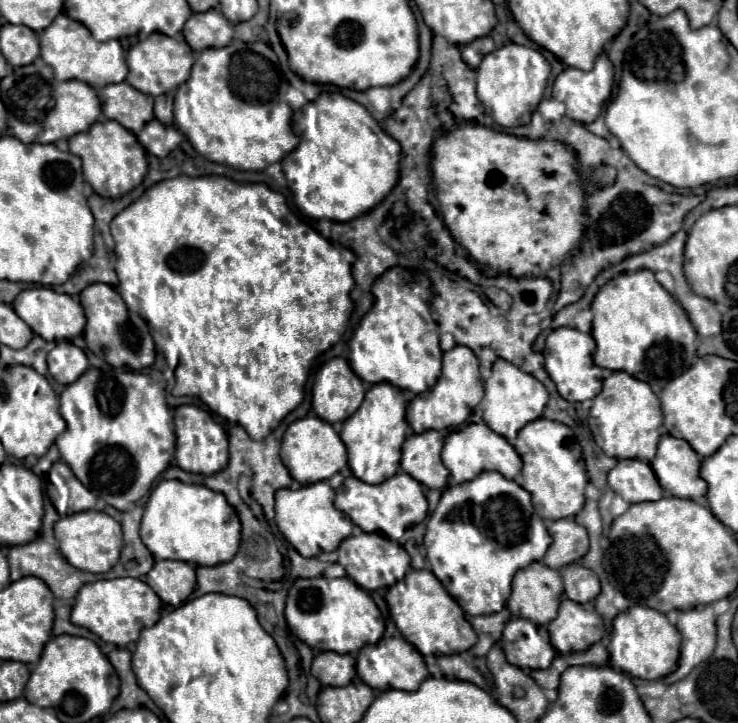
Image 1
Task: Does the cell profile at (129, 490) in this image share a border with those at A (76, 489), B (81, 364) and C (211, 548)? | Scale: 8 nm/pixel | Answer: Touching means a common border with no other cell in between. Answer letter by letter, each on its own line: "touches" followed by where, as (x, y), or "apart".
A: touches (78, 479)
B: touches (80, 375)
C: touches (151, 488)

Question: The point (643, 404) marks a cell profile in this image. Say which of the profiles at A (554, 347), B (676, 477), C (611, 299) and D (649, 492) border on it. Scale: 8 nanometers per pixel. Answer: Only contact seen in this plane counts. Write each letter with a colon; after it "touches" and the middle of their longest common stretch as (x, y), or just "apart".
A: touches (601, 386)
B: touches (657, 446)
C: touches (630, 375)
D: touches (635, 458)

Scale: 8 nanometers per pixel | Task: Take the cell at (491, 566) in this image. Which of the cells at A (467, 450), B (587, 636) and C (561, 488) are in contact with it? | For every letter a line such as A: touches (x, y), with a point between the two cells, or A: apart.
A: touches (486, 471)
B: apart
C: touches (530, 500)

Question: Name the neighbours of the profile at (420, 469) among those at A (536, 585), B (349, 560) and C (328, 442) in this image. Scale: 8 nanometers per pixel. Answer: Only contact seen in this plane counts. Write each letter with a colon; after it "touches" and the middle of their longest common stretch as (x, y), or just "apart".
A: apart
B: apart
C: apart

